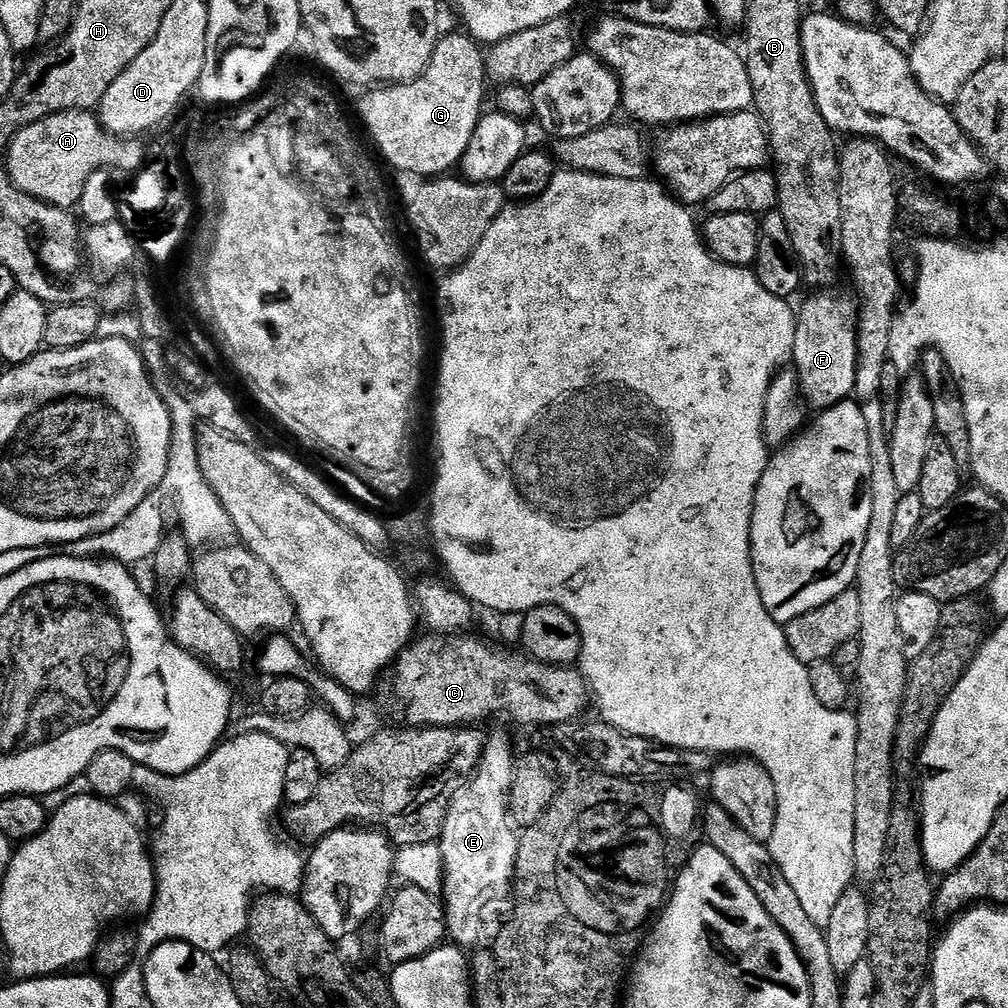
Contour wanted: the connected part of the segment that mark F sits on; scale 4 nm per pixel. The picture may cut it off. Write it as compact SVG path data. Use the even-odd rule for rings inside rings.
M820 290L796 312L794 350L791 363L800 379L800 394L809 409L833 408L856 391L858 374L858 304L851 295L835 290Z

